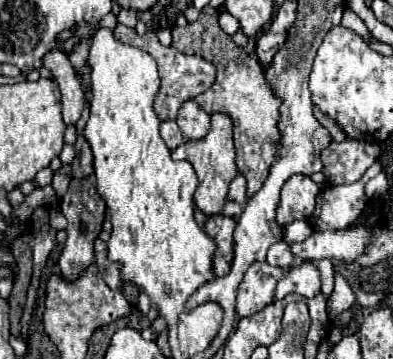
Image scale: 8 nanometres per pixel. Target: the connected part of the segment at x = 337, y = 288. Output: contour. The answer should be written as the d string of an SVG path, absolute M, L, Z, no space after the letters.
M334 264L334 292L328 298L328 316L332 322L338 320L338 314L346 308L350 308L356 302L356 296L352 294L352 288L348 286L348 282L344 282L344 276L340 274L340 264Z

